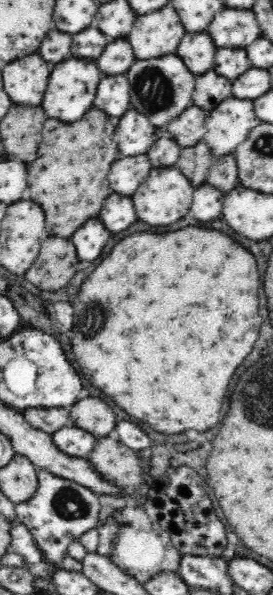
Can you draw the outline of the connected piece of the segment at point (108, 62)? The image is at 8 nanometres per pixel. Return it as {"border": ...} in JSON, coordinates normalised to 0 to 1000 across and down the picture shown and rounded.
{"border":[[[425,66],[425,69],[388,76],[388,82],[359,96],[352,109],[366,113],[366,119],[381,119],[396,126],[462,124],[462,119],[476,116],[476,109],[498,99],[502,96],[476,72],[454,69],[454,66]]]}

